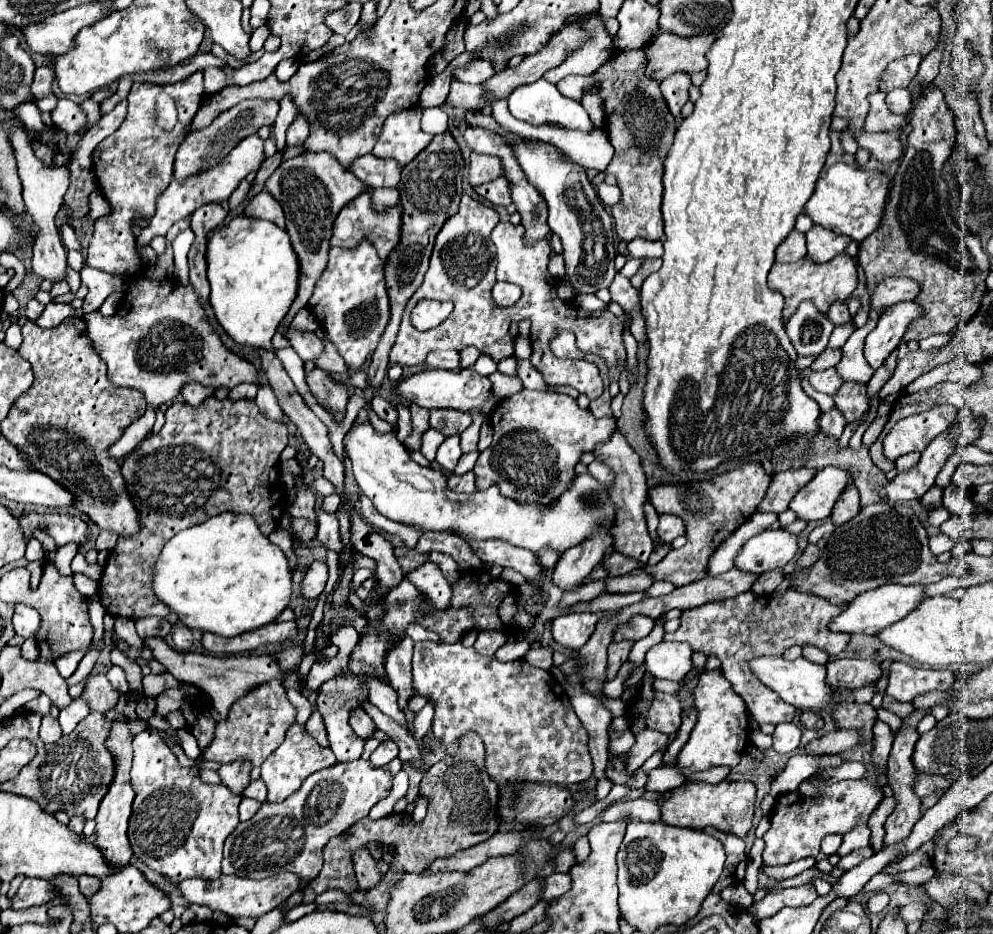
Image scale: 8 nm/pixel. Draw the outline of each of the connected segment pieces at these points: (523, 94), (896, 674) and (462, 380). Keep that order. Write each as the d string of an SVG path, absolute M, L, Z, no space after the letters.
M538 79L530 85L522 85L522 87L516 87L508 99L508 109L510 113L520 119L520 121L526 121L526 123L532 123L532 125L544 125L544 123L558 123L560 127L566 127L566 129L580 129L580 131L590 131L592 129L592 123L588 119L588 113L586 109L574 101L574 99L568 99L564 97L556 85L544 81L544 79Z
M894 661L890 667L886 693L898 701L912 701L916 695L932 689L948 691L954 679L954 673L948 669L924 669L912 667L904 661Z
M424 369L406 379L400 379L394 385L392 395L400 397L404 403L418 403L424 409L440 409L440 407L450 407L450 409L460 409L460 411L480 409L488 415L496 407L496 403L490 399L490 381L478 375L474 369L464 369L464 371Z

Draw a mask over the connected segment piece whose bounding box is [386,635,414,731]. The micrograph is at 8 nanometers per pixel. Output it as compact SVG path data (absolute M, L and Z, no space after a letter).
M402 635L390 651L386 651L386 675L390 677L390 685L398 693L398 705L406 713L410 731L412 731L412 719L414 713L406 707L412 693L412 645L414 641L408 635Z

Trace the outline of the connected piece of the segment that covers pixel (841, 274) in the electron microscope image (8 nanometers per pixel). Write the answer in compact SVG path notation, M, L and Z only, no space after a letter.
M846 253L836 255L830 263L810 263L810 259L794 261L794 263L774 263L768 275L768 285L780 291L786 299L784 303L784 323L796 311L802 299L812 299L820 311L828 311L834 301L846 301L850 293L856 289L858 275L854 269L854 259Z

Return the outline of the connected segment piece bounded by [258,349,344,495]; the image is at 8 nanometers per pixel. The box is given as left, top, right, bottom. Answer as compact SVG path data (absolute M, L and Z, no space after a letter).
M260 349L258 351L260 353L260 357L262 357L262 369L266 371L266 375L268 375L268 379L270 379L270 383L272 383L272 389L274 389L274 395L276 395L276 399L278 399L278 403L280 403L280 407L282 407L282 411L288 415L288 419L298 427L298 431L300 431L300 435L302 435L302 439L306 441L306 445L308 445L308 449L310 449L310 453L314 453L322 463L324 463L324 471L322 471L322 475L328 479L328 481L332 481L336 487L338 487L338 495L342 495L342 481L344 481L344 465L342 465L342 461L334 455L334 451L332 451L332 443L330 443L330 439L328 439L328 429L326 429L326 425L314 415L314 411L304 403L304 399L300 397L300 393L296 391L296 387L294 387L294 383L292 383L292 379L288 377L288 373L284 371L284 367L282 367L282 363L280 363L280 359L278 357L274 357L270 351L264 351L264 349Z

